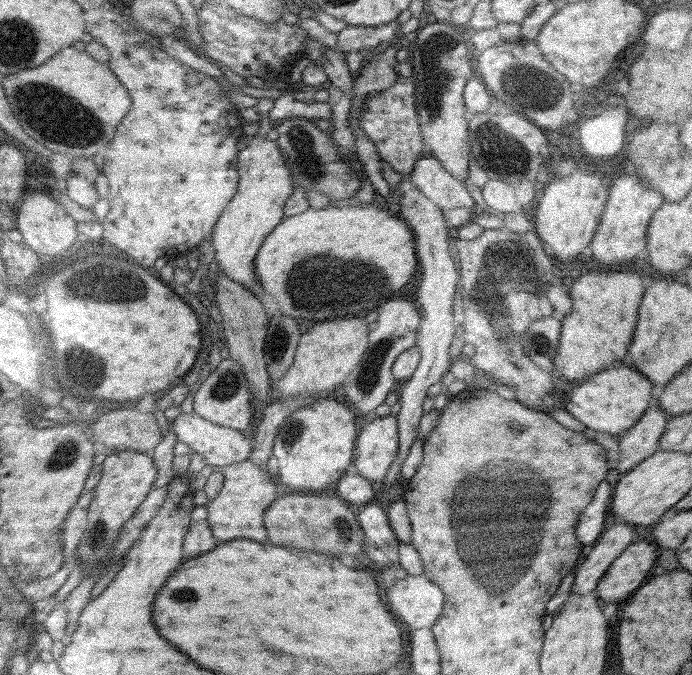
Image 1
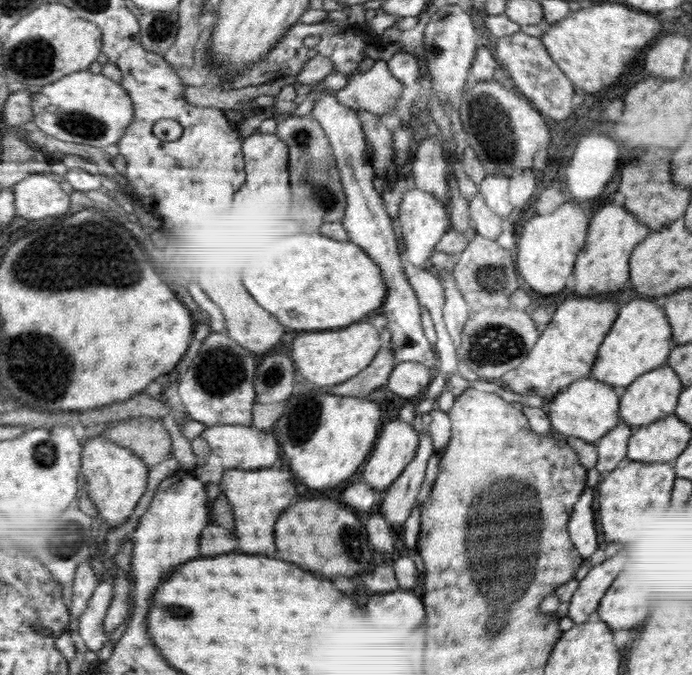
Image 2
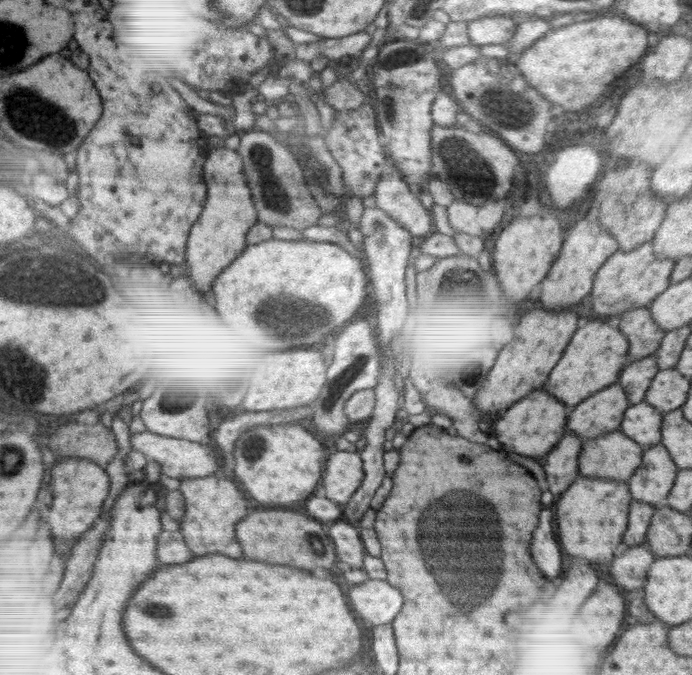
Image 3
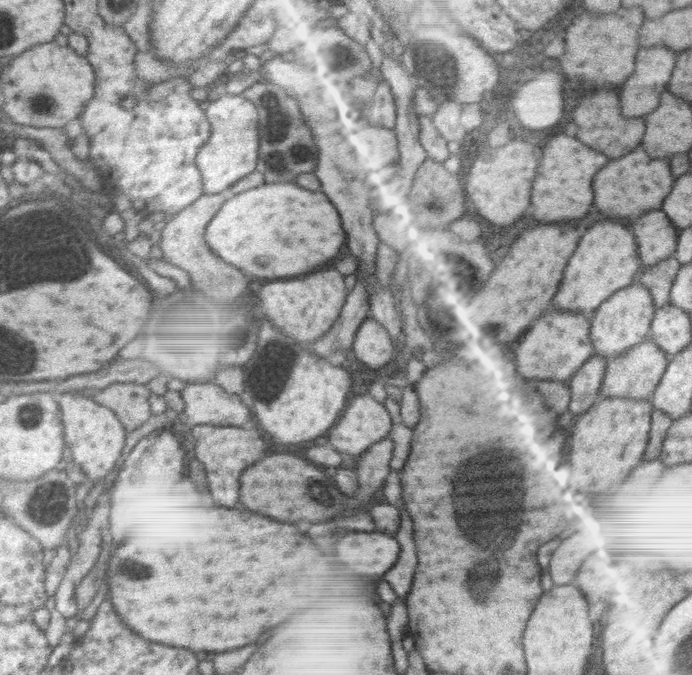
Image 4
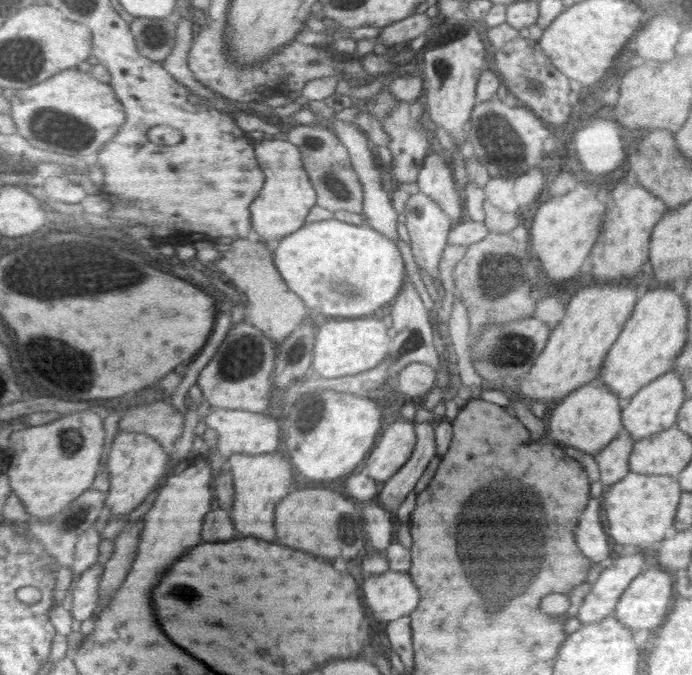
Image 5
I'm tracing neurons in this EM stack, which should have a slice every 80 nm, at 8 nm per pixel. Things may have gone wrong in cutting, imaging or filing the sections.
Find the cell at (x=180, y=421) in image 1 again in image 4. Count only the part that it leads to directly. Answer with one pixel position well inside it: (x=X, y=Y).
(x=205, y=404)

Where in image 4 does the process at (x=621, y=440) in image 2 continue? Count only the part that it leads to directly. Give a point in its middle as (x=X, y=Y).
(x=587, y=385)

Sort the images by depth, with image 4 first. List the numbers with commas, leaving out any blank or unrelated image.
4, 2, 5, 3, 1

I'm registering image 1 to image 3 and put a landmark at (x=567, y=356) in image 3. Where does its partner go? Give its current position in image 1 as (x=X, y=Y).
(x=640, y=332)

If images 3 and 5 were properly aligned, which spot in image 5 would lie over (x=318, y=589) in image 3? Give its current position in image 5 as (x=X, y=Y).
(x=337, y=579)

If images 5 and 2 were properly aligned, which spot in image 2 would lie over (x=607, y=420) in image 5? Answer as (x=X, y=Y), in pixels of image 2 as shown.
(x=607, y=403)

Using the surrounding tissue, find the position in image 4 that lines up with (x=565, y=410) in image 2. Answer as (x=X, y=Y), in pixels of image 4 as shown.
(x=532, y=344)

